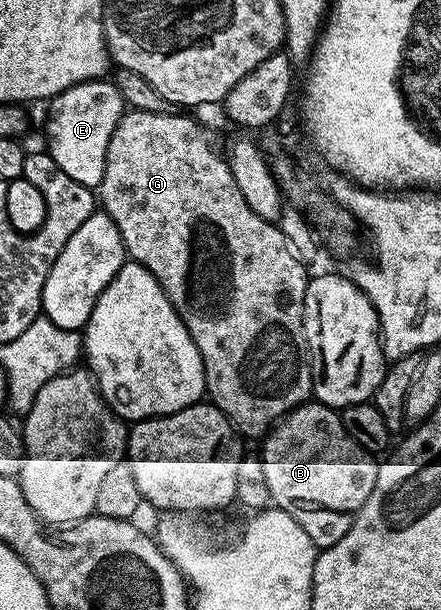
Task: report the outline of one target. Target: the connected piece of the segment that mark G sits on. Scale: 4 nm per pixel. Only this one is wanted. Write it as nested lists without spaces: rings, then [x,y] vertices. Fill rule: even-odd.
[[[126,110],[118,127],[111,134],[110,144],[106,151],[106,168],[103,172],[99,188],[100,206],[115,221],[119,233],[123,237],[123,245],[128,258],[134,263],[143,265],[159,281],[165,295],[173,303],[177,315],[187,325],[199,353],[203,357],[205,370],[205,389],[214,407],[229,418],[229,422],[246,440],[257,439],[269,434],[278,421],[294,411],[300,403],[306,402],[313,393],[313,378],[309,368],[309,346],[305,344],[305,326],[303,325],[303,301],[307,293],[310,276],[305,275],[306,264],[301,263],[291,253],[291,245],[287,245],[287,237],[281,232],[277,223],[269,223],[251,205],[247,205],[243,193],[239,193],[239,185],[229,168],[228,158],[213,148],[209,135],[192,119],[189,113],[155,113]]]

